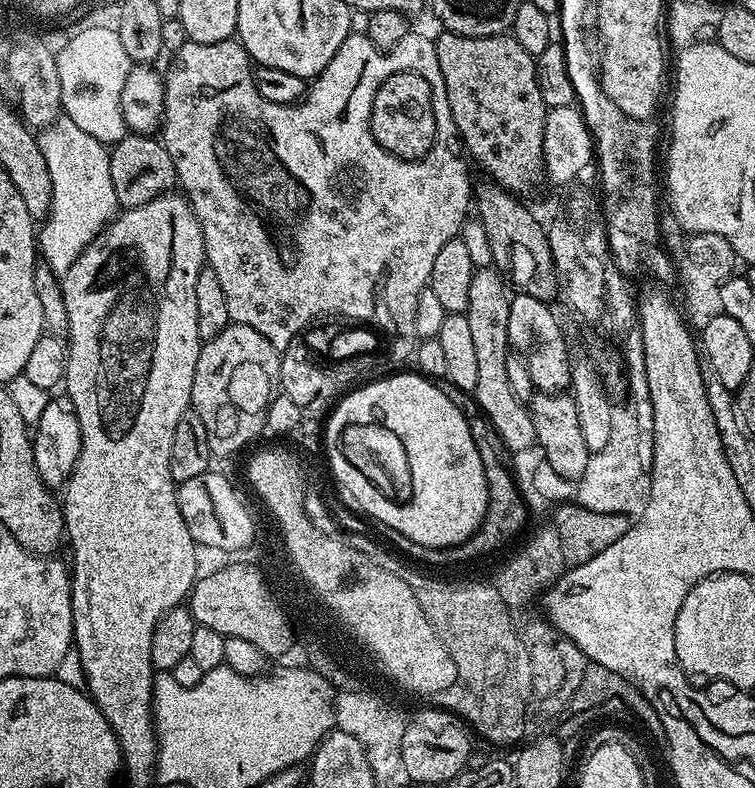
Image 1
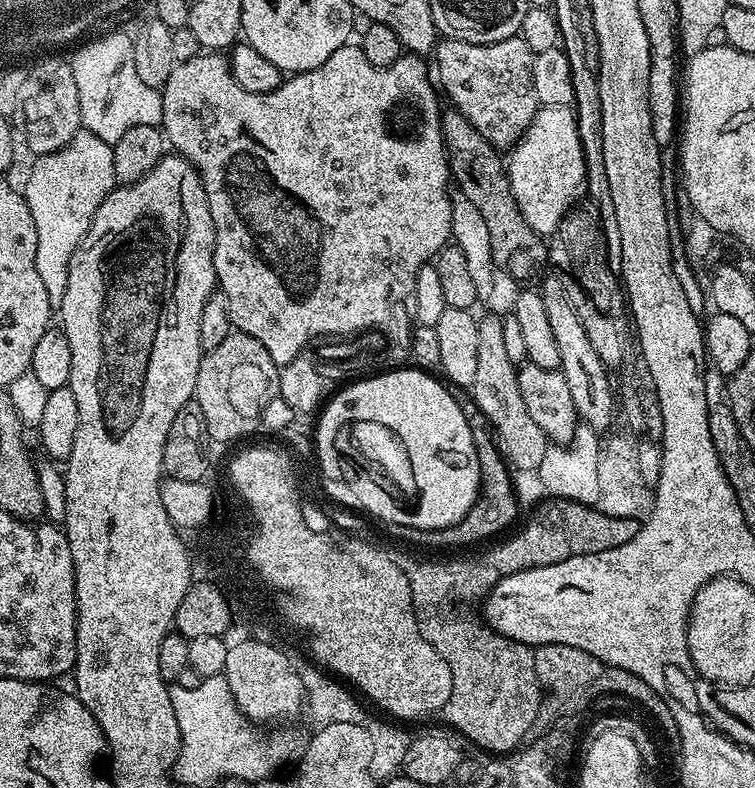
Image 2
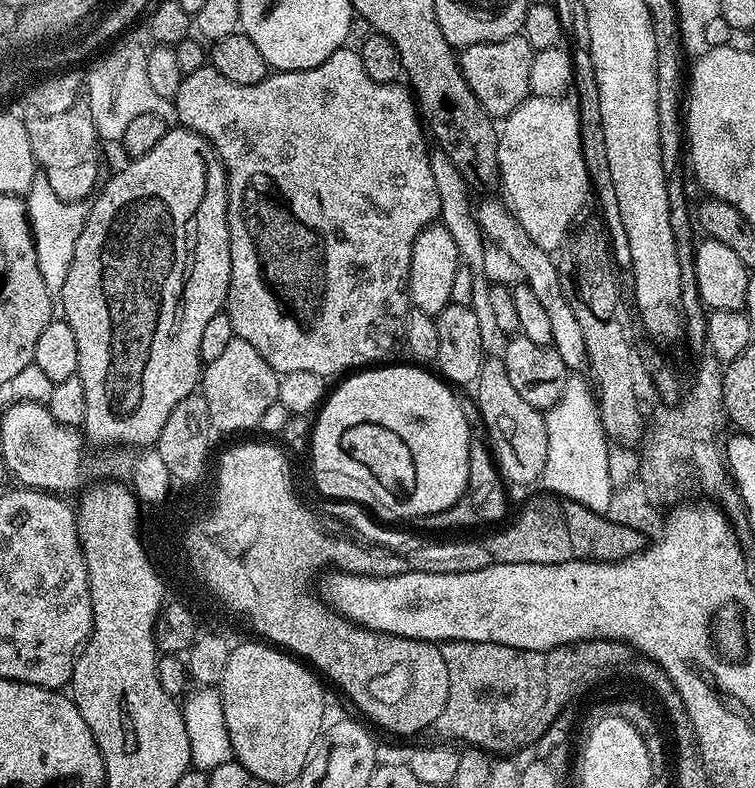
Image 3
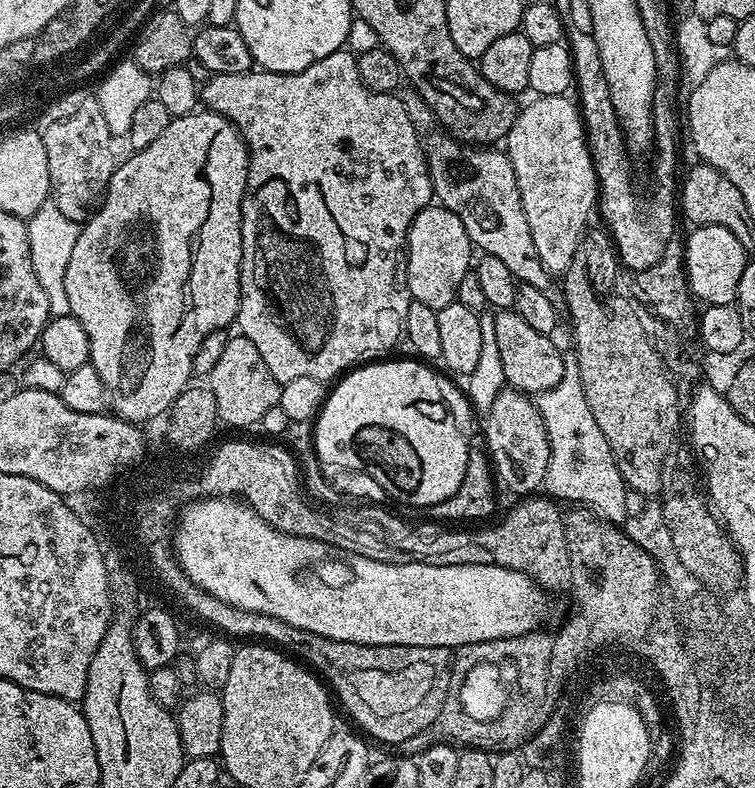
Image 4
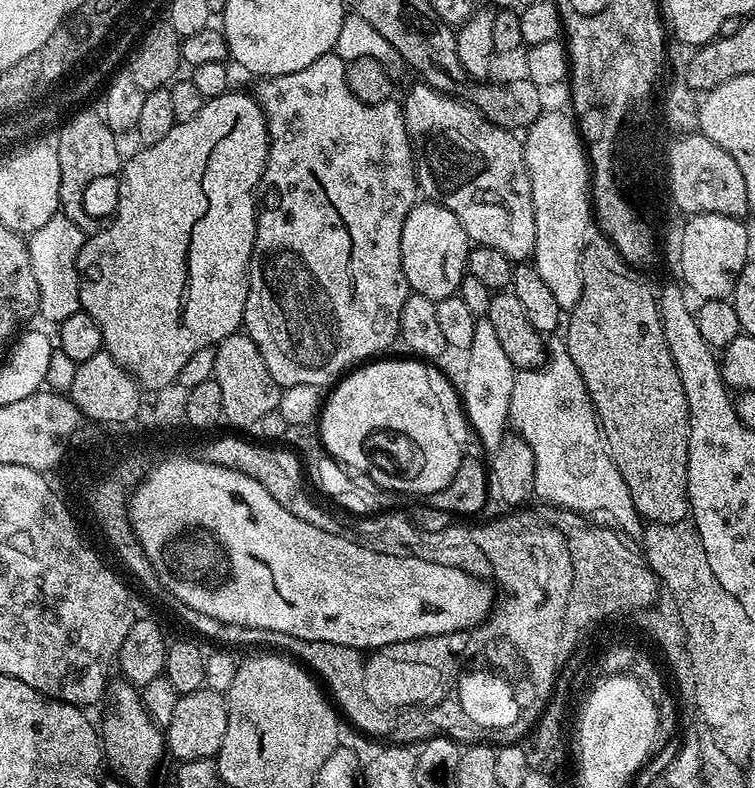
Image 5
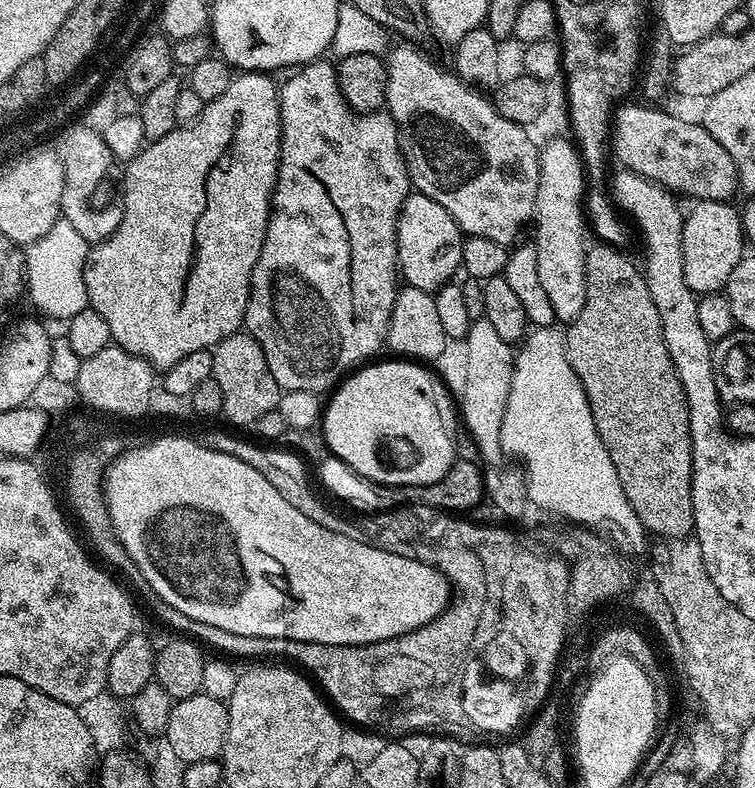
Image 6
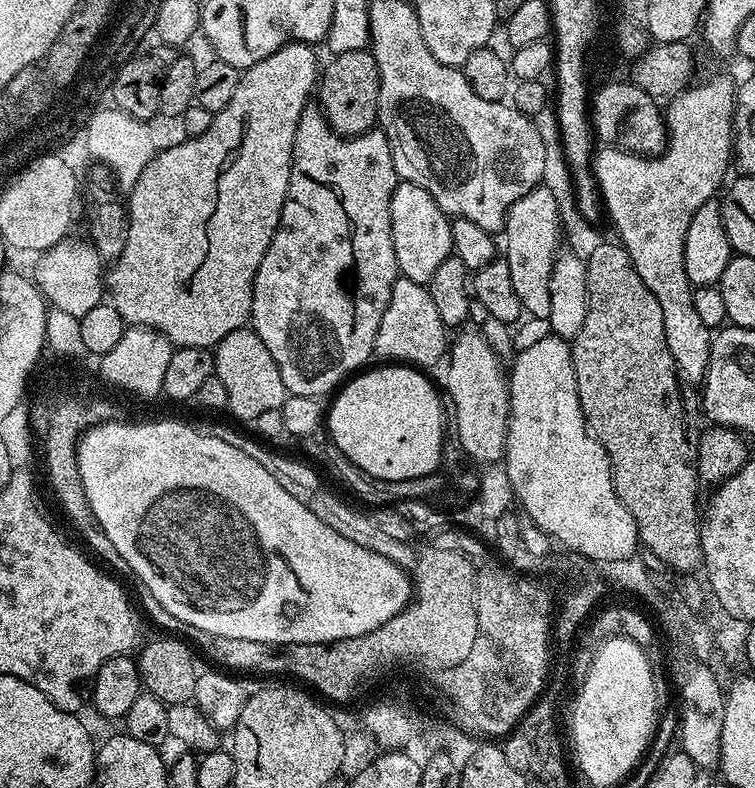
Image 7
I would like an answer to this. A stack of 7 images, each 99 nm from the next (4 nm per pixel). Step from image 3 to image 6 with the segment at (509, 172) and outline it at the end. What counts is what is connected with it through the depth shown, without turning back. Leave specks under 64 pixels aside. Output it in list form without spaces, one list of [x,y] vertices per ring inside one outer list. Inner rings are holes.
[[[571,139],[552,140],[543,145],[540,153],[540,177],[538,178],[538,198],[534,213],[536,237],[534,243],[538,254],[538,279],[542,282],[542,290],[550,298],[550,306],[554,306],[557,321],[571,322],[582,314],[582,306],[586,306],[586,282],[584,281],[584,228],[586,232],[586,173],[584,161]]]

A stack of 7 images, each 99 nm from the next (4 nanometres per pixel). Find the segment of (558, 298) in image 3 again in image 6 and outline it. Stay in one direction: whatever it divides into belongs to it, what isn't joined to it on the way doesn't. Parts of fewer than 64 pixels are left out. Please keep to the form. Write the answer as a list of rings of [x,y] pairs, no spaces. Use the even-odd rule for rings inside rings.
[[[400,43],[386,56],[388,85],[384,102],[398,130],[400,153],[408,168],[411,187],[424,196],[434,198],[438,206],[452,215],[461,232],[511,245],[517,239],[515,236],[520,226],[527,220],[529,223],[536,210],[541,149],[538,144],[536,148],[529,129],[503,116],[495,103],[484,97],[487,95],[465,84],[455,71],[439,68],[430,57],[423,56],[416,49],[415,43]]]

